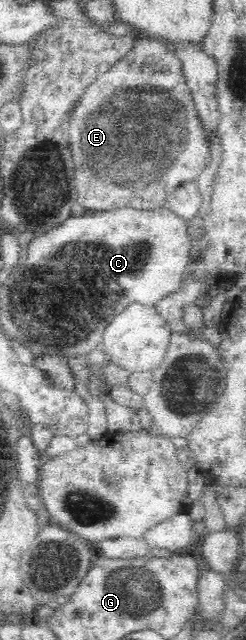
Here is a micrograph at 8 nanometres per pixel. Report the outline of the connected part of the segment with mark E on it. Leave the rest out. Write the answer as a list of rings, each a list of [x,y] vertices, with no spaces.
[[[141,40],[141,45],[128,52],[122,60],[116,61],[108,68],[103,75],[99,75],[99,79],[95,79],[95,83],[91,83],[91,87],[83,90],[83,95],[75,104],[75,109],[71,111],[71,155],[73,155],[73,163],[75,163],[74,186],[76,187],[76,207],[78,212],[85,211],[107,211],[113,208],[130,207],[147,209],[147,207],[159,207],[159,203],[163,203],[163,199],[167,199],[171,195],[173,188],[180,188],[185,183],[195,183],[200,185],[201,189],[205,189],[205,197],[209,197],[209,179],[212,179],[212,171],[216,156],[215,147],[204,139],[203,121],[199,119],[199,111],[195,111],[195,103],[191,103],[191,87],[187,85],[184,79],[181,63],[177,60],[175,54],[168,52],[161,44],[152,43],[150,41]]]

